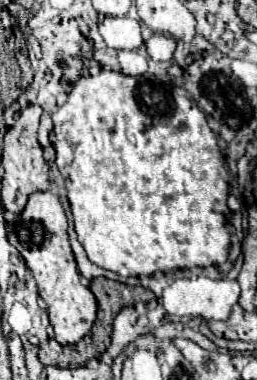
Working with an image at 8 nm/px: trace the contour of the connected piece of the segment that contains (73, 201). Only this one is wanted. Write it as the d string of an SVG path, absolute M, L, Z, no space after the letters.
M102 71L98 75L82 77L78 83L74 83L68 101L52 115L54 121L54 149L58 151L56 165L66 179L66 191L68 201L74 215L74 229L78 233L78 239L82 247L88 253L88 259L96 263L98 267L110 269L118 275L152 275L156 271L170 271L170 269L190 269L190 267L208 267L208 265L222 265L228 259L228 247L230 247L230 233L226 227L226 213L228 213L228 167L224 161L224 155L218 147L218 137L212 133L212 129L206 123L206 115L186 97L186 91L176 85L150 81L146 77L130 77L116 71Z

